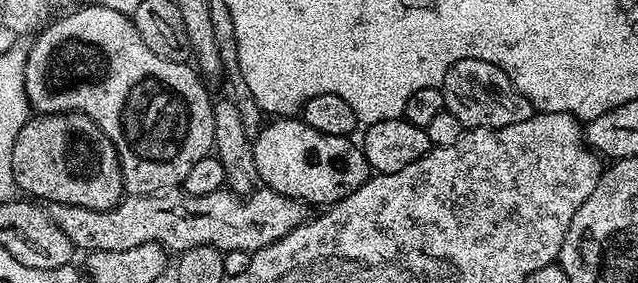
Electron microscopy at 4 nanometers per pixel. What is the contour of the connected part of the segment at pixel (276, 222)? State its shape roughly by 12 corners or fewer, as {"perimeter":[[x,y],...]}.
{"perimeter":[[256,188],[47,203],[77,251],[255,252],[310,217]]}

